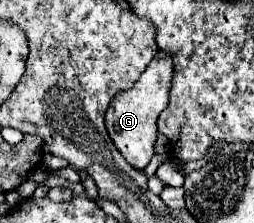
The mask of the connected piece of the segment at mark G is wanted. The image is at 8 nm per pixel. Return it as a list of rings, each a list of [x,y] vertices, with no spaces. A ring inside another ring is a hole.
[[[158,51],[158,55],[150,61],[146,71],[140,75],[138,83],[134,83],[132,89],[118,93],[106,113],[106,129],[110,139],[114,141],[116,149],[122,153],[122,157],[134,167],[144,169],[150,159],[154,157],[154,143],[156,143],[156,121],[158,115],[168,105],[168,91],[170,91],[170,79],[172,79],[172,57],[166,51]]]

